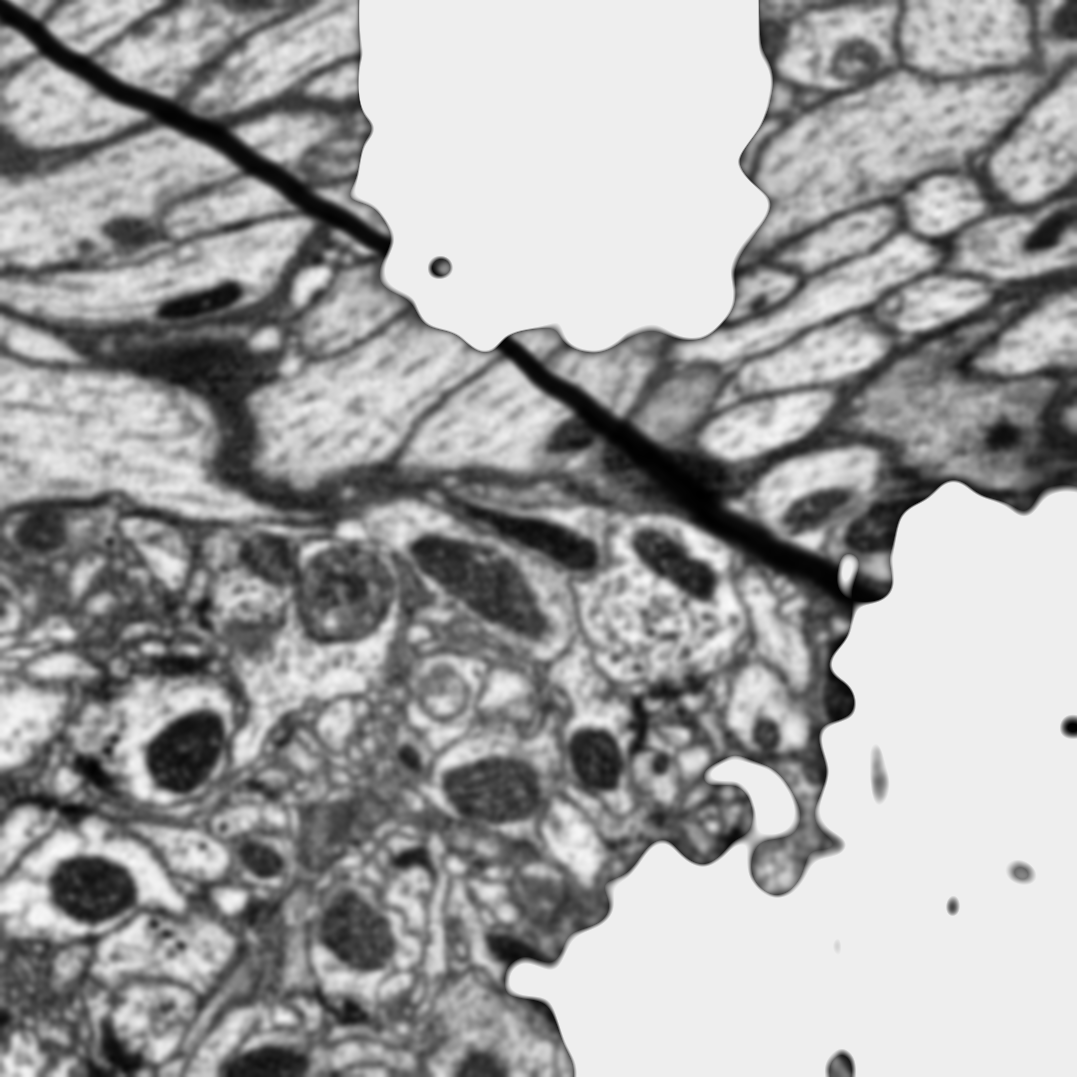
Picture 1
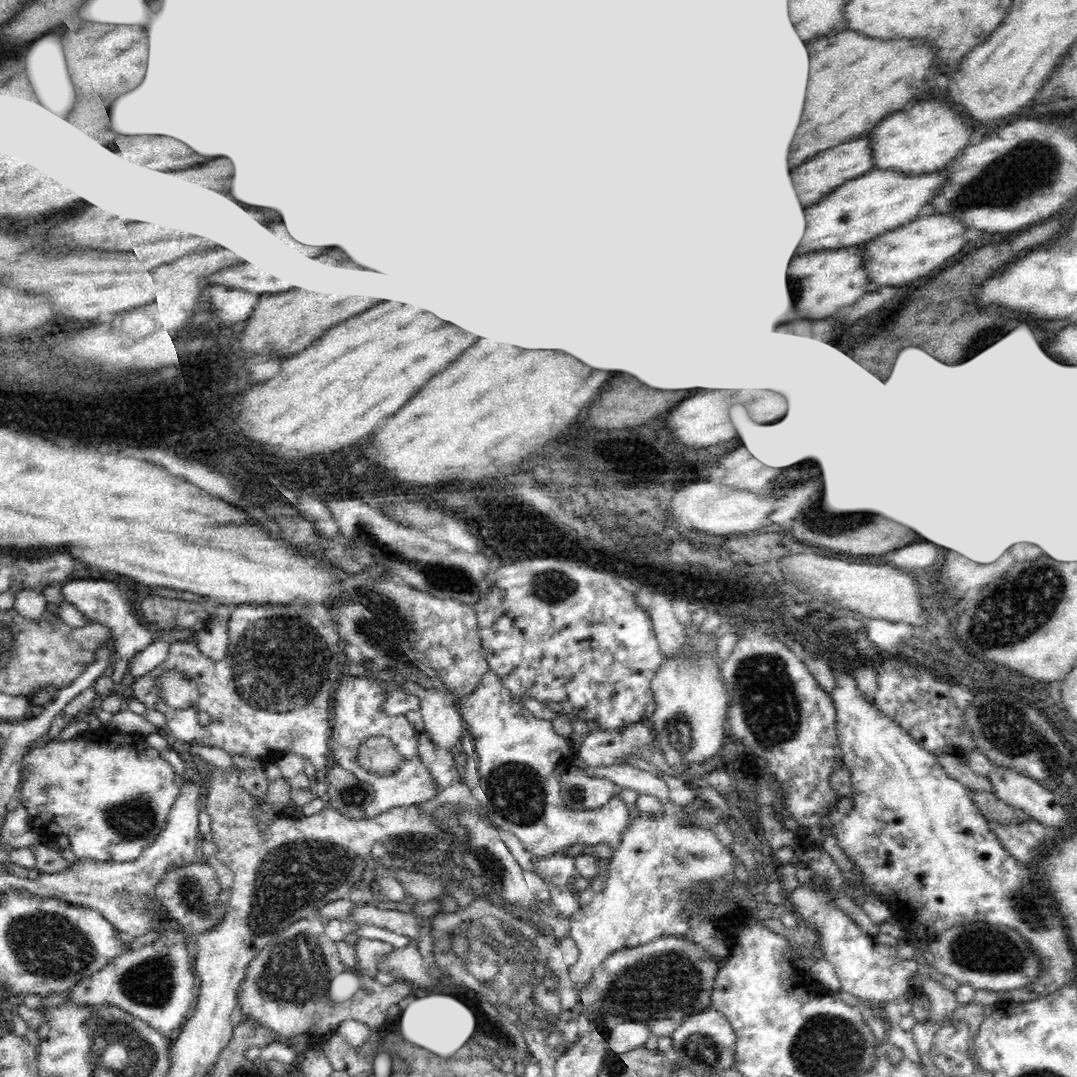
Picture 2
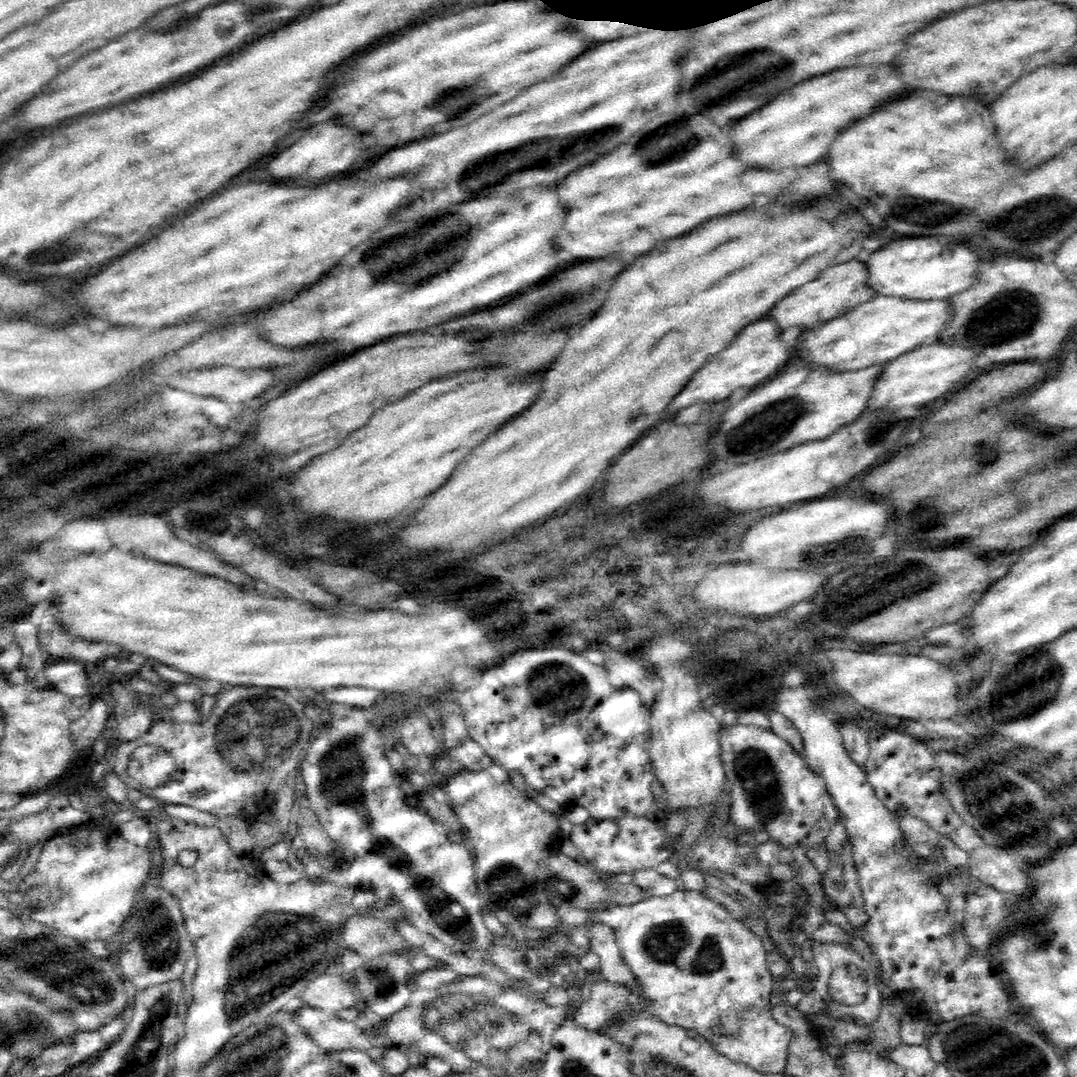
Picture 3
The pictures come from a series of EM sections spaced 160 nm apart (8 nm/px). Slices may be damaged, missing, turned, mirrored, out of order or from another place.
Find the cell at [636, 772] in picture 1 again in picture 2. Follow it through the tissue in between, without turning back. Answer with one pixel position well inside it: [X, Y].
[580, 790]

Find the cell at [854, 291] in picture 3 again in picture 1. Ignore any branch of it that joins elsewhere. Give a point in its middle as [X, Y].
[847, 236]

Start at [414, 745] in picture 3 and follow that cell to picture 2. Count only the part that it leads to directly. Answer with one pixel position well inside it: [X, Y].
[443, 720]

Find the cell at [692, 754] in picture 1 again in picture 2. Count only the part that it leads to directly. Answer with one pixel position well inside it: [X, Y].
[522, 760]

